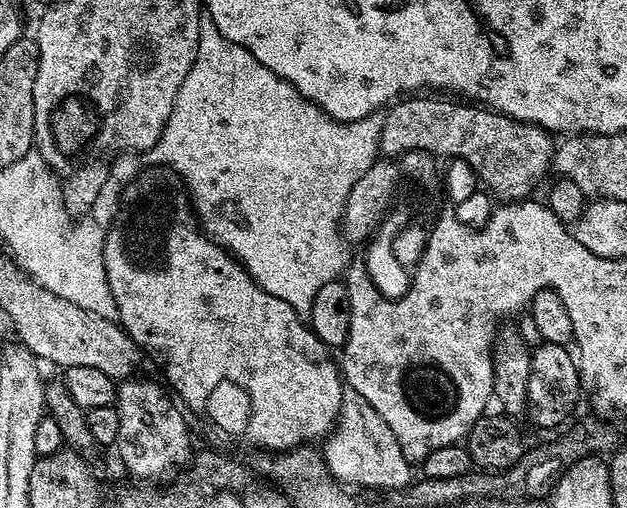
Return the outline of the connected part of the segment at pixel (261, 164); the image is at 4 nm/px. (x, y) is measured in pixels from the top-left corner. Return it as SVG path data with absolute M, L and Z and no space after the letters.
M205 18L202 19L199 30L197 57L187 78L183 78L183 86L179 86L179 94L175 98L171 118L167 118L167 126L157 140L157 145L144 153L143 160L149 164L166 164L167 167L174 168L185 179L185 184L189 187L191 208L205 235L226 249L233 259L239 261L249 271L249 277L267 295L283 298L283 302L287 302L301 317L305 318L308 317L311 306L315 302L315 294L319 294L320 288L327 286L327 282L338 279L347 267L347 259L345 260L347 241L341 235L341 217L345 214L345 203L355 182L359 182L359 178L363 178L363 174L367 174L367 170L371 170L371 166L379 159L382 123L382 117L377 114L364 116L362 120L344 122L332 120L313 101L301 96L292 82L281 80L279 74L267 70L267 66L263 66L263 62L259 62L259 58L255 58L243 46L223 38L215 22Z

